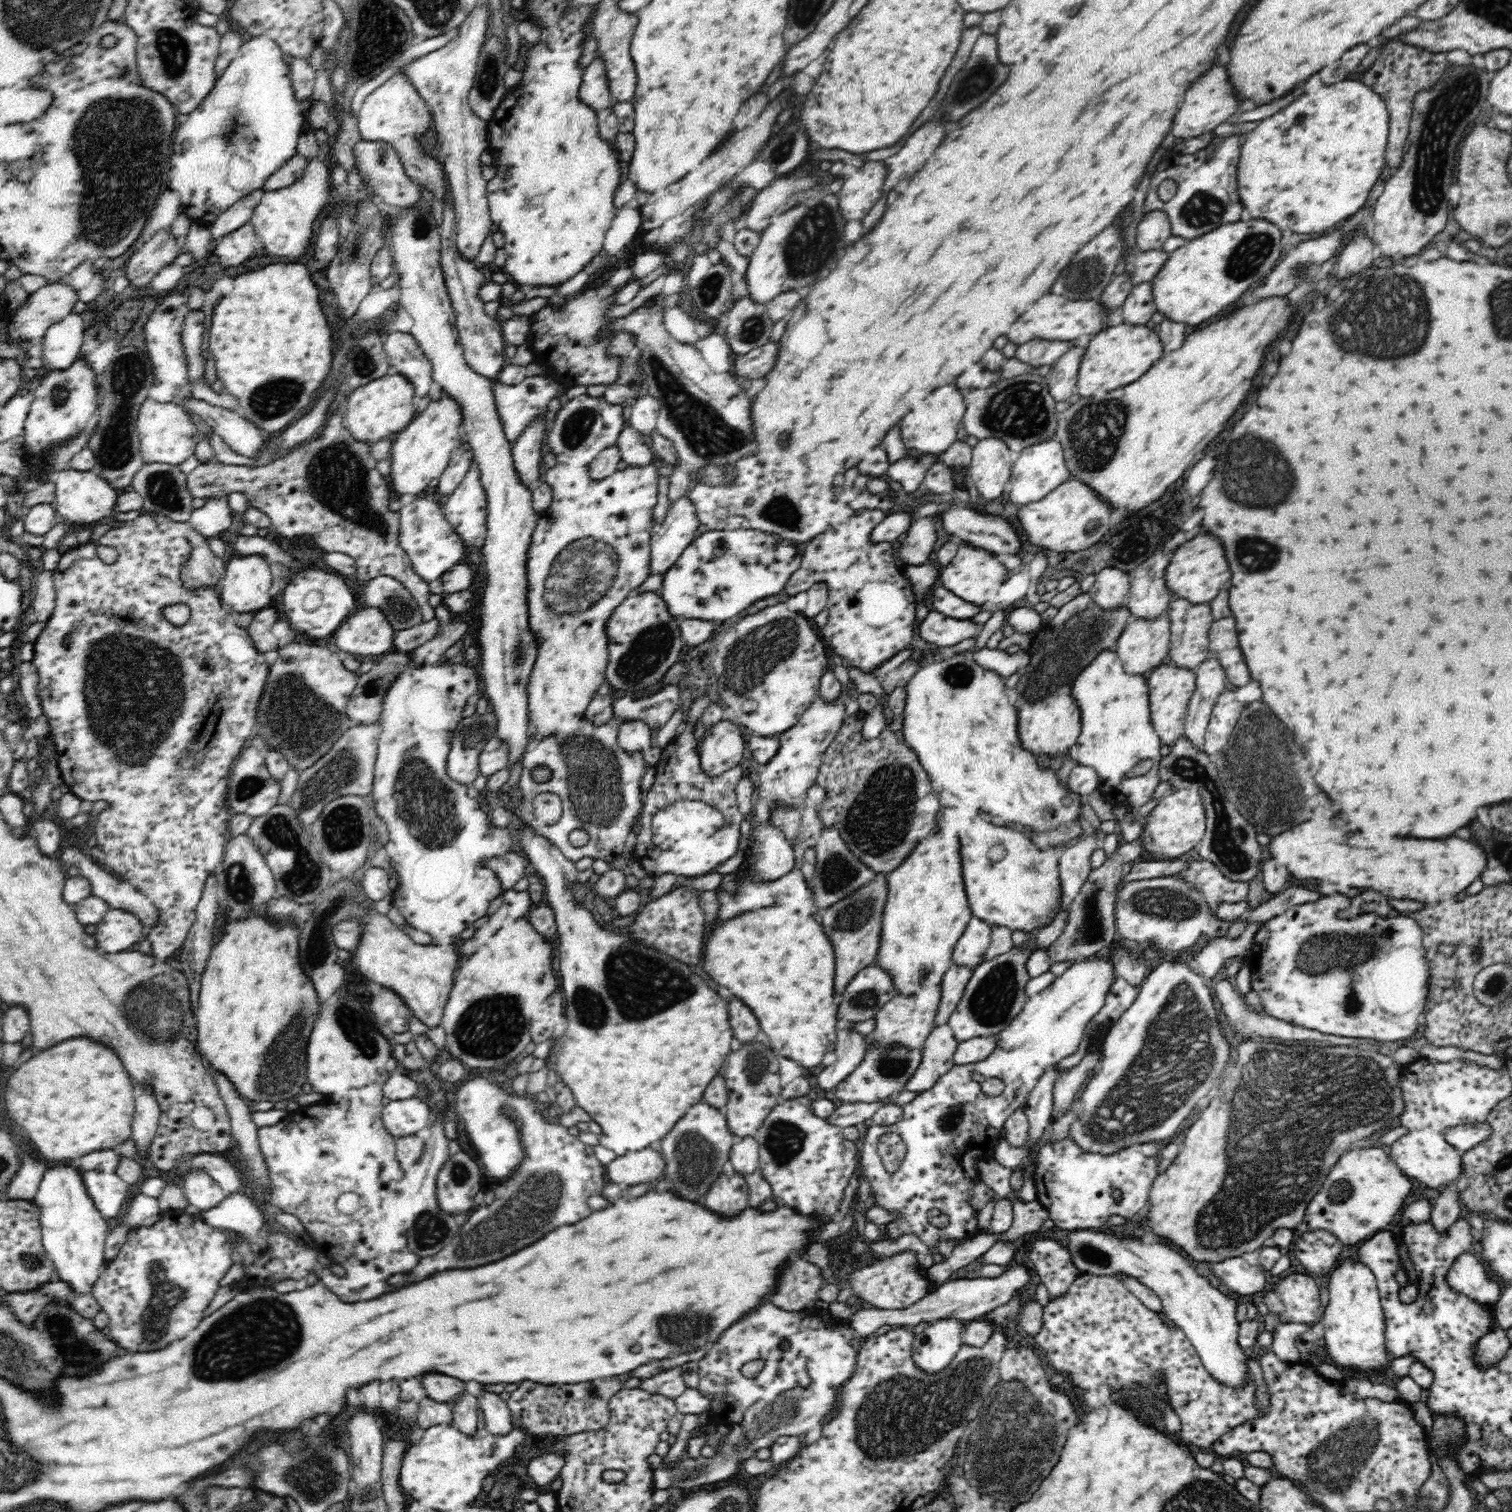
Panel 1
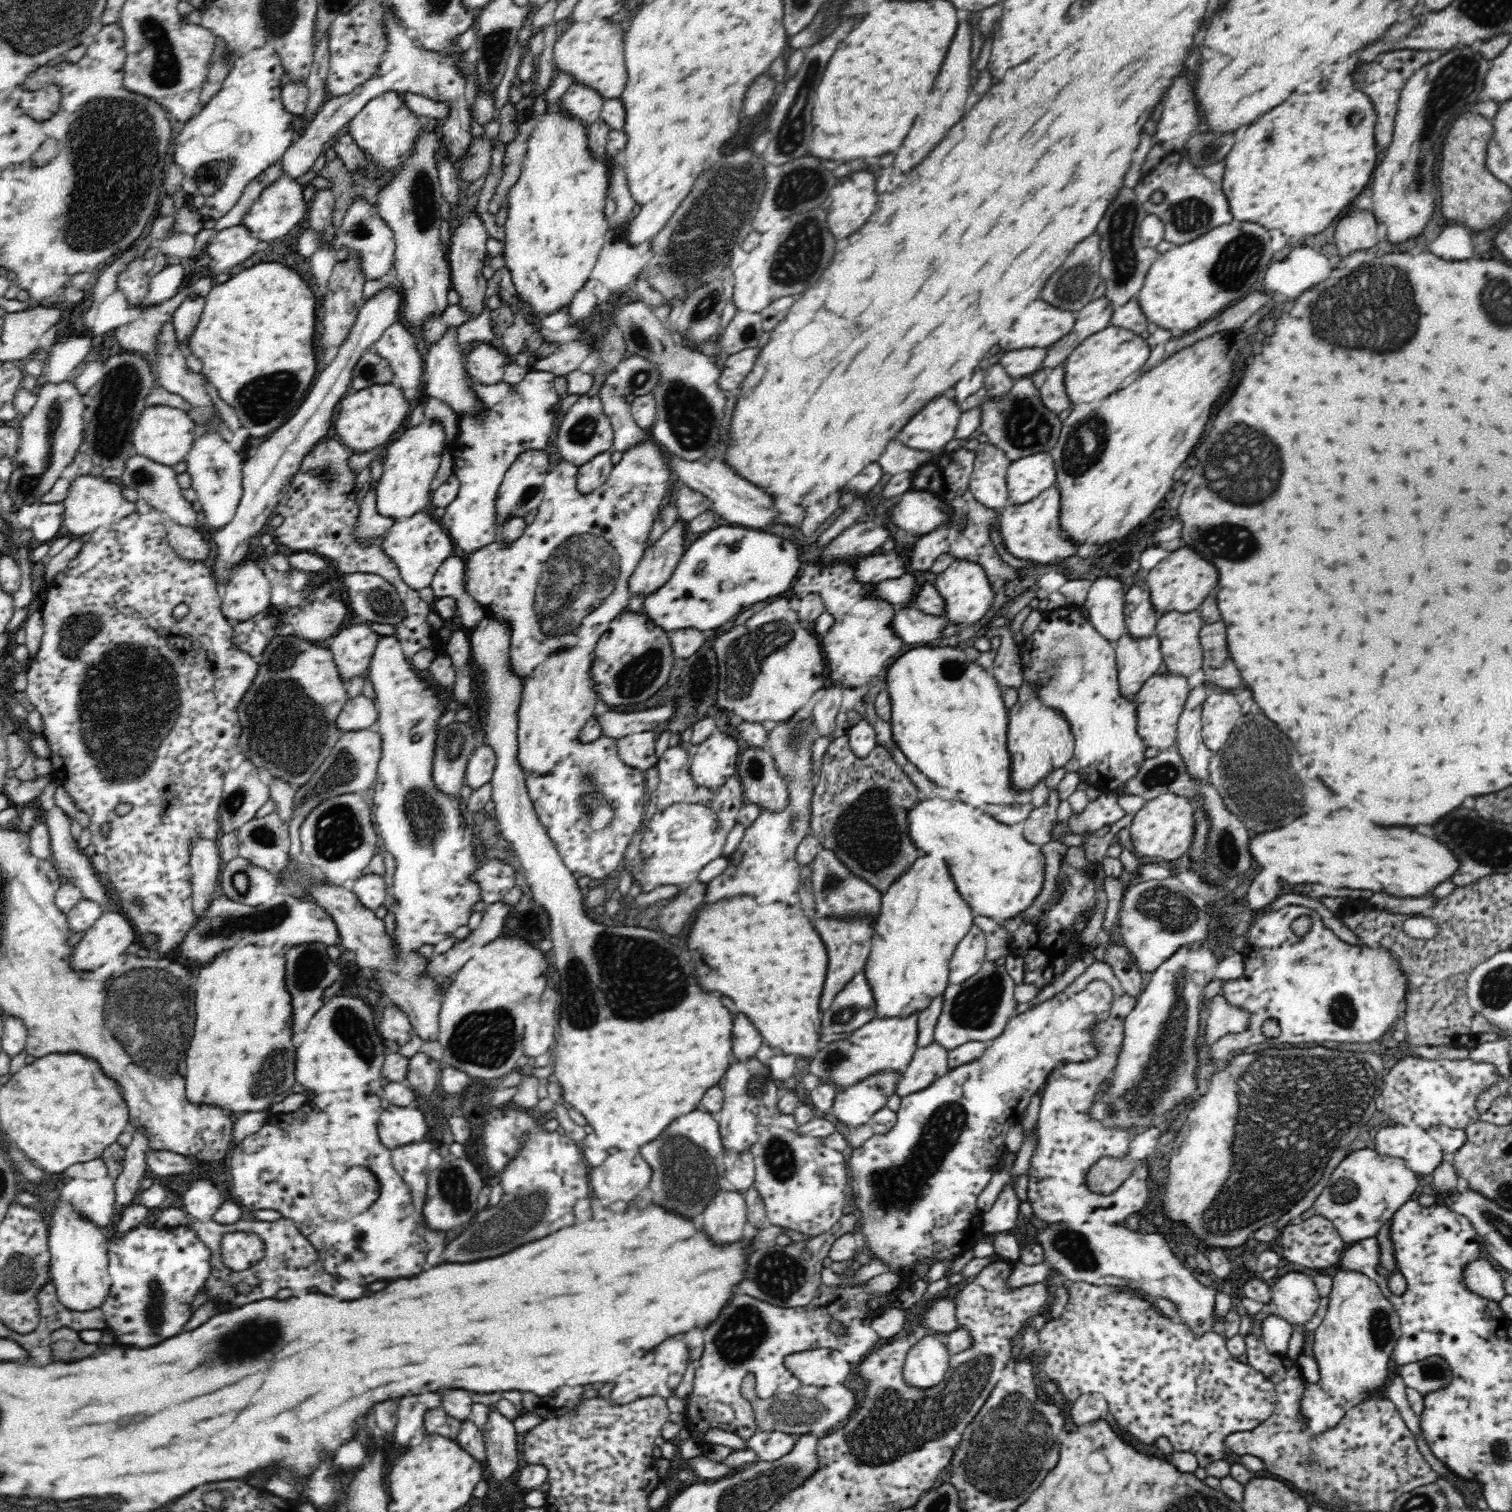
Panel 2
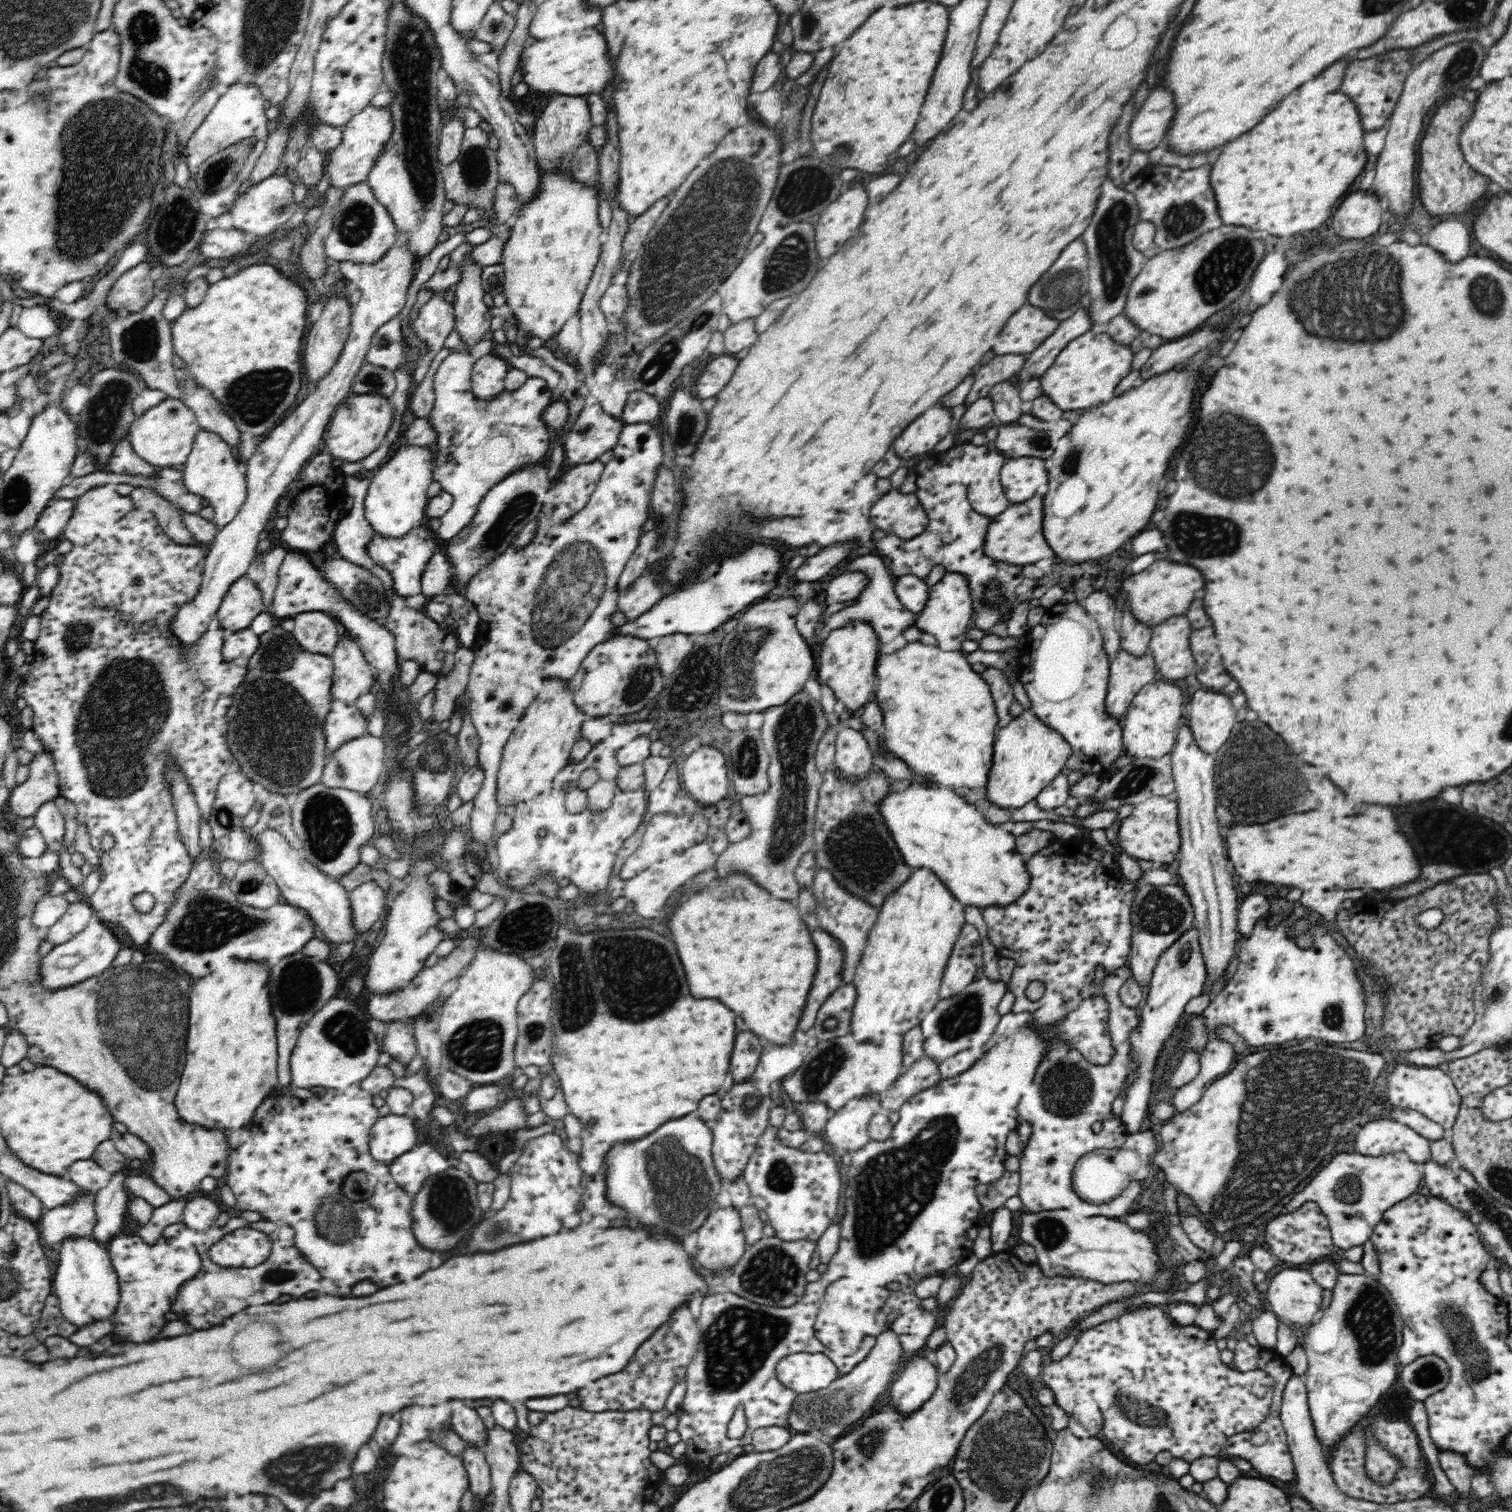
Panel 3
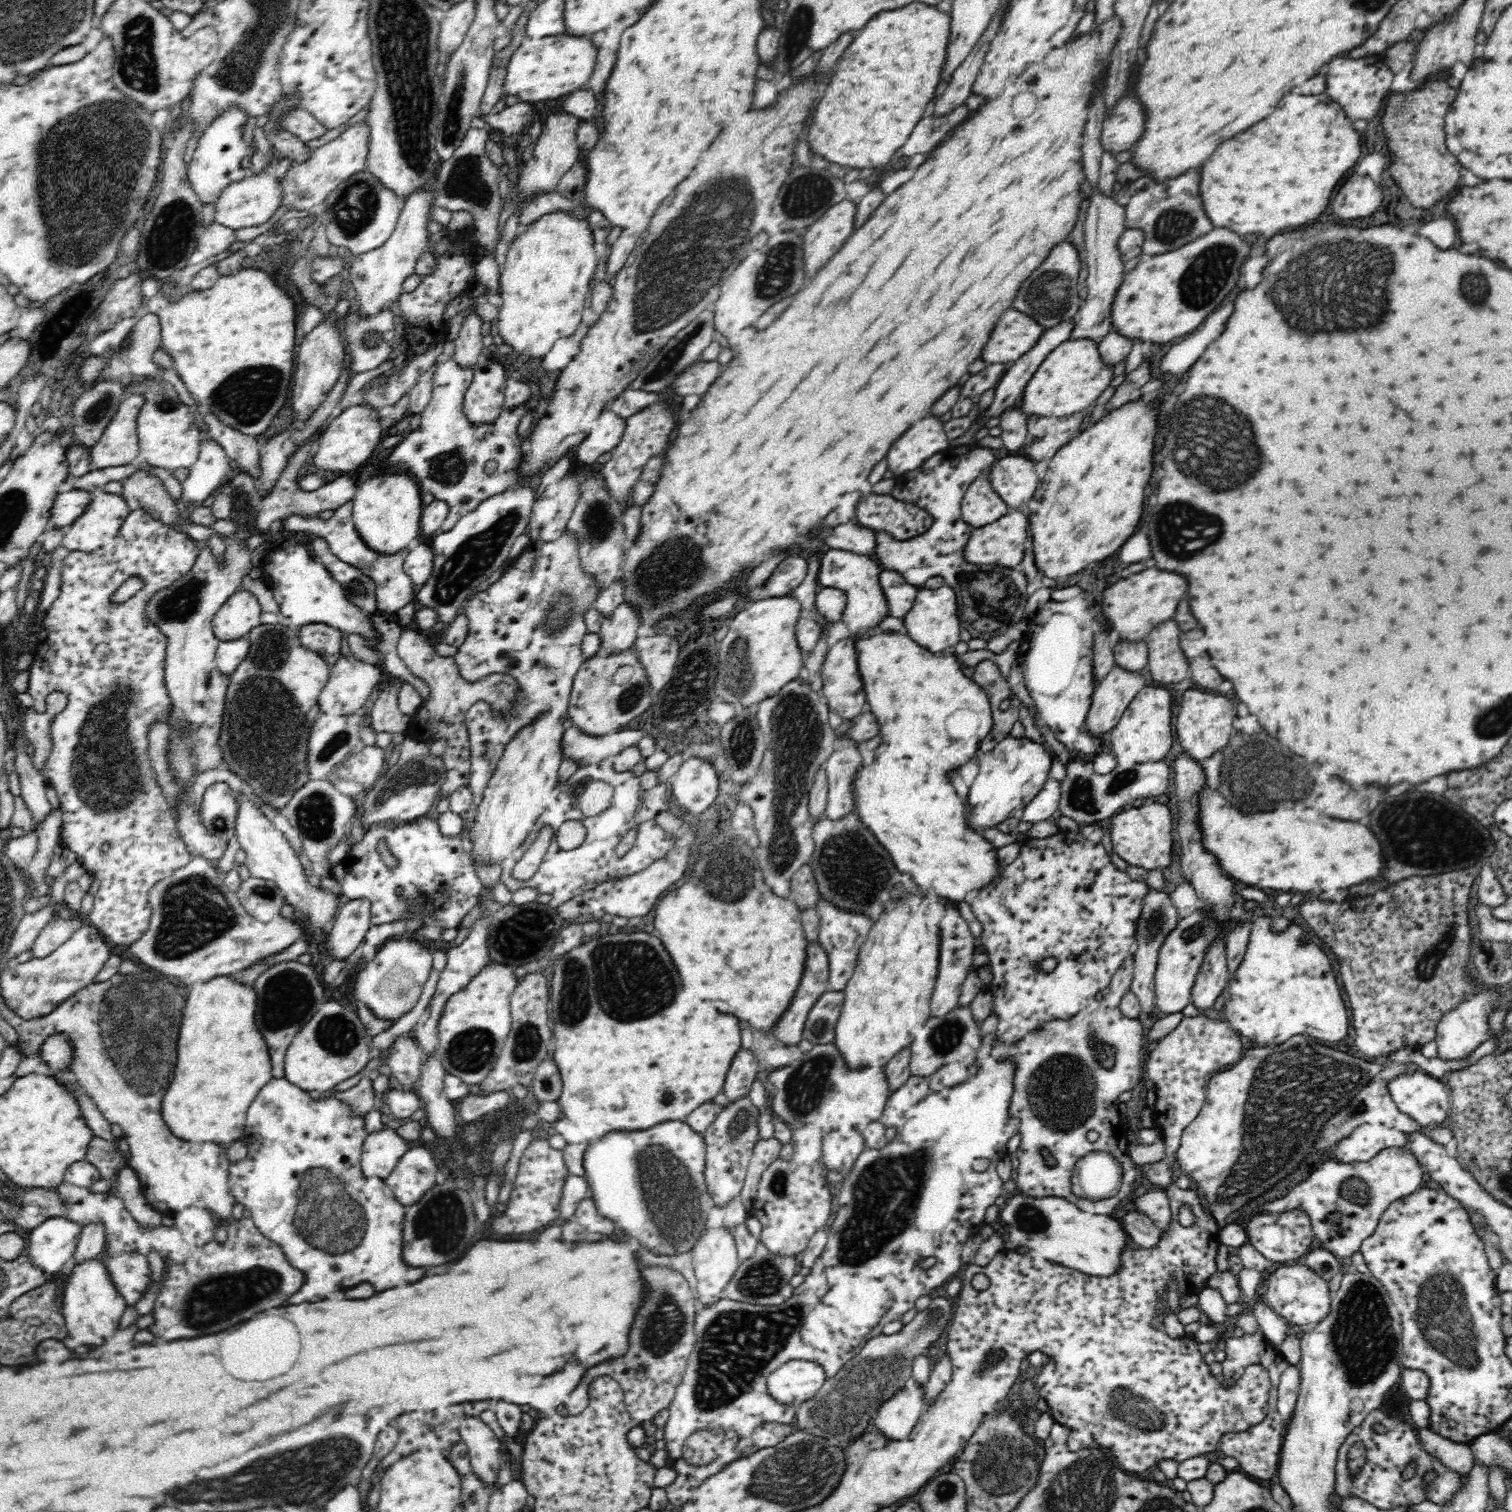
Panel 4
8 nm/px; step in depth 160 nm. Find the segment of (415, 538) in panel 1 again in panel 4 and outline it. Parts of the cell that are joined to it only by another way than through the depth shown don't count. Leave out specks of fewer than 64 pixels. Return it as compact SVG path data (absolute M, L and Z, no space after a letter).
M352 501L346 502L334 510L332 516L327 520L320 517L306 517L290 515L285 519L283 528L294 532L305 531L310 532L316 537L320 537L328 543L328 549L342 562L354 566L358 571L368 576L375 585L376 611L396 614L402 607L411 604L415 600L416 586L413 581L405 574L403 563L407 550L397 552L393 555L384 555L382 553L374 553L370 547L366 547L366 543L360 539L356 527L351 520Z

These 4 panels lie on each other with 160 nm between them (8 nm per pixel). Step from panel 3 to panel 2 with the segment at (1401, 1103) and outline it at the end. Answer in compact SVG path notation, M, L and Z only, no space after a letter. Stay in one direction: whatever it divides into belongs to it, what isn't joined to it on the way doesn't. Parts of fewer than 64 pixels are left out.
M1408 1055L1397 1060L1383 1077L1381 1114L1398 1124L1411 1123L1423 1129L1436 1125L1462 1129L1482 1118L1475 1108L1476 1096L1482 1088L1494 1085L1501 1078L1500 1073L1490 1064L1475 1064L1470 1060L1424 1060Z

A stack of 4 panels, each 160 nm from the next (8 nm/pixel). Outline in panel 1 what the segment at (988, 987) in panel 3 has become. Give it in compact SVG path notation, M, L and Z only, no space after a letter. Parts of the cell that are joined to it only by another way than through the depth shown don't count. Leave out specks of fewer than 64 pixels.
M1069 909L1061 910L1048 926L1042 928L1029 949L1016 949L1015 946L1007 953L984 960L973 970L970 980L962 992L960 1002L954 1008L954 1012L950 1014L947 1022L956 1042L960 1044L960 1042L966 1042L966 1040L978 1038L978 1036L988 1038L988 1036L997 1035L1012 1022L1027 1001L1024 988L1026 988L1026 982L1030 980L1030 976L1024 965L1026 958L1035 948L1047 949L1053 942L1056 942L1064 932L1065 924L1068 924L1068 917Z

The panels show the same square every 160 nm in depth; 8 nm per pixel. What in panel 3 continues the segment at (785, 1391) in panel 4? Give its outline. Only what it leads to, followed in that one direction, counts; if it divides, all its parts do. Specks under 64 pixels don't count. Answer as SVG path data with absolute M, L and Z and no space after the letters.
M824 1353L789 1354L776 1366L776 1379L798 1395L826 1389L839 1376L836 1366Z

